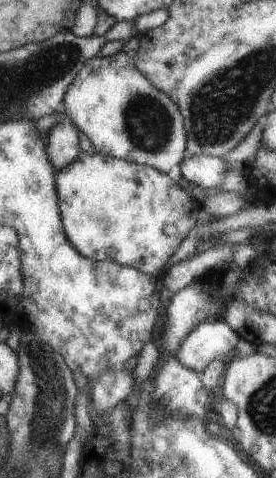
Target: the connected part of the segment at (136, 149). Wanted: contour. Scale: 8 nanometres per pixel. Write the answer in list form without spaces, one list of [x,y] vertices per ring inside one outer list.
[[[118,51],[108,57],[92,57],[78,71],[64,93],[60,111],[66,119],[74,123],[74,127],[83,132],[91,141],[93,151],[105,156],[126,160],[137,164],[153,167],[168,173],[174,165],[180,164],[185,158],[187,134],[184,121],[176,103],[168,94],[154,87],[134,63],[133,55]]]

